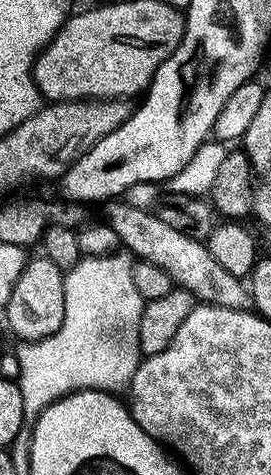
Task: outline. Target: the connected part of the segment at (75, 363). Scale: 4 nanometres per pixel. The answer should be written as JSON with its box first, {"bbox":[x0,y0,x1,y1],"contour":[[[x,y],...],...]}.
{"bbox":[16,252,144,412],"contour":[[[122,252],[94,254],[89,257],[82,256],[73,267],[65,271],[64,324],[60,324],[60,328],[52,336],[35,342],[23,342],[17,347],[16,381],[27,408],[34,409],[35,406],[35,411],[41,412],[44,407],[52,405],[64,396],[76,393],[77,390],[125,391],[138,370],[138,325],[144,299],[136,288],[131,259]]]}

